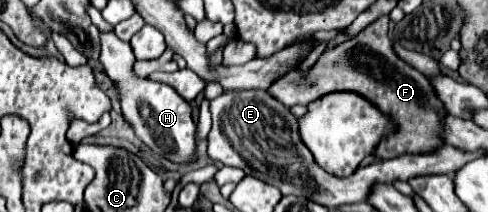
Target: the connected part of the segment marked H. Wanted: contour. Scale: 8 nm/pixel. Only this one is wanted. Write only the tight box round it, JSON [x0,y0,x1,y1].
[101,33,197,165]

